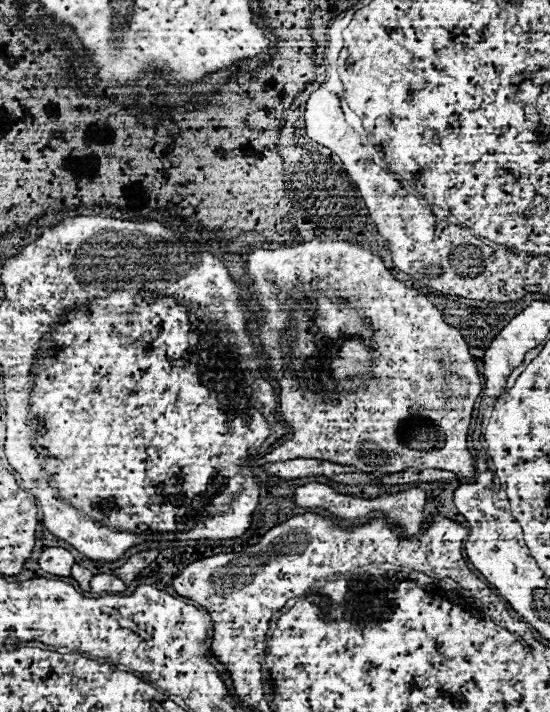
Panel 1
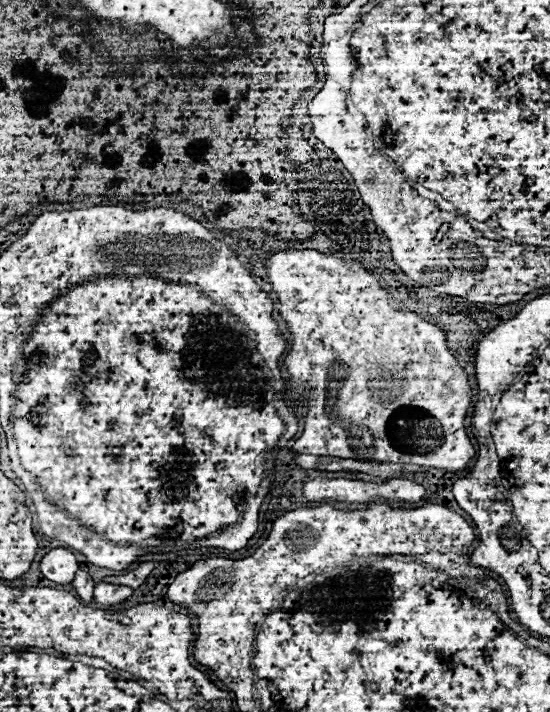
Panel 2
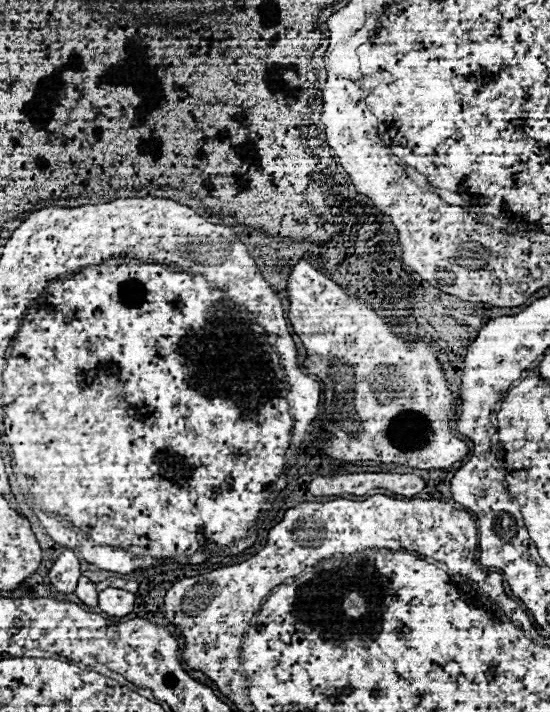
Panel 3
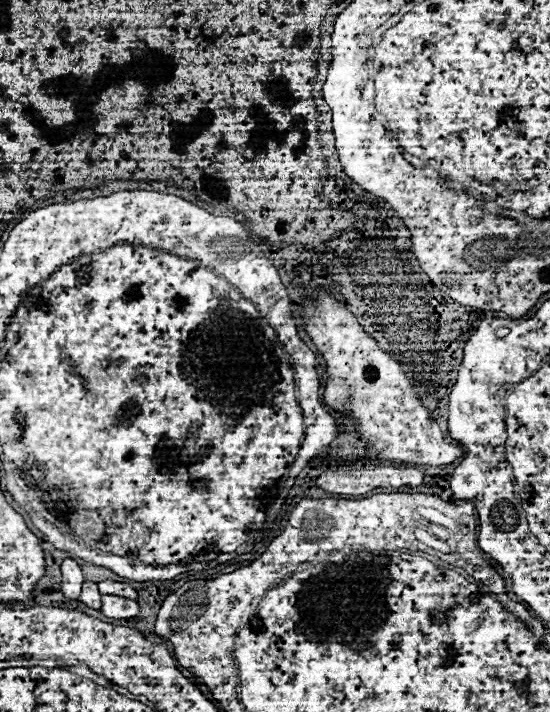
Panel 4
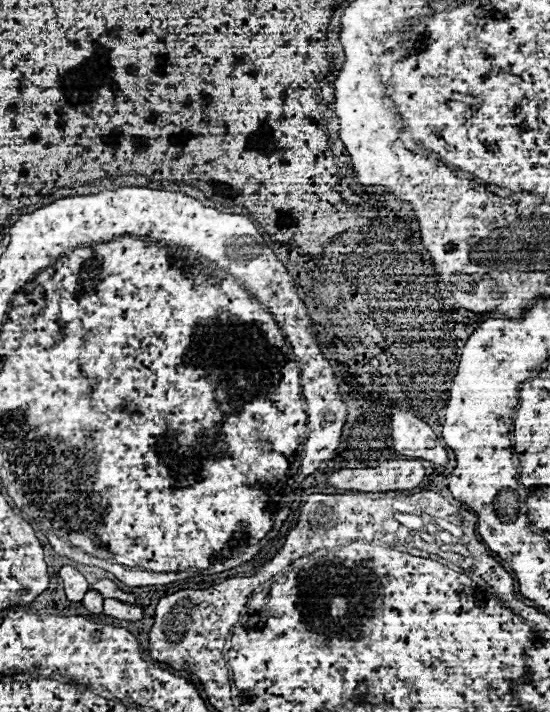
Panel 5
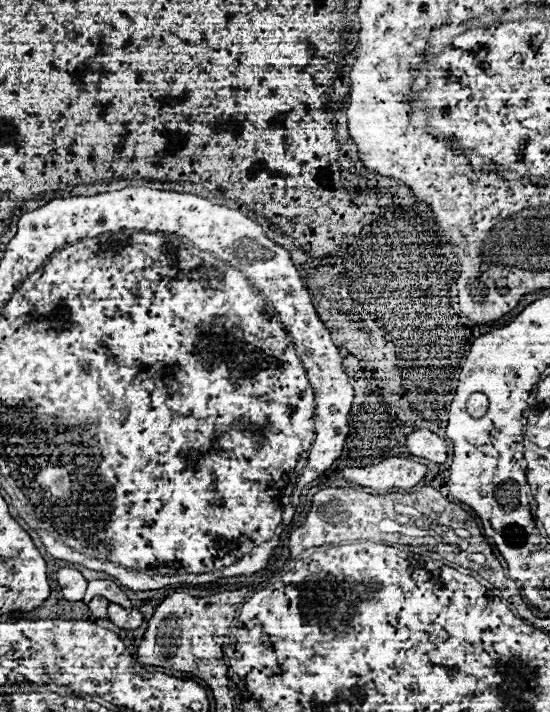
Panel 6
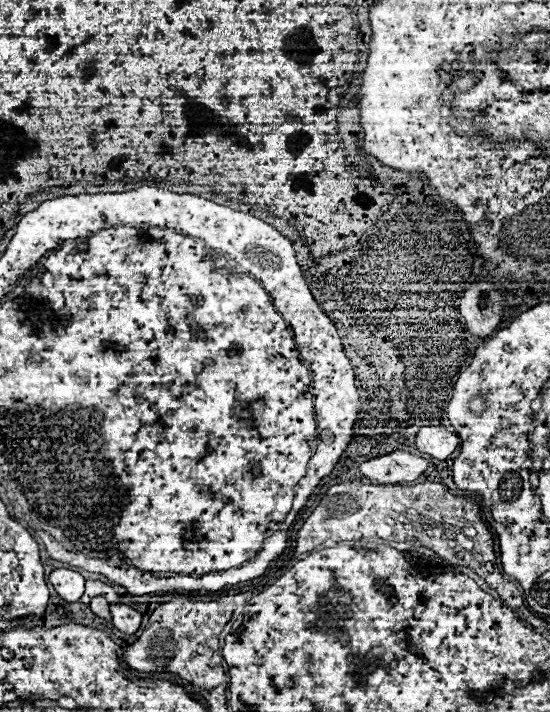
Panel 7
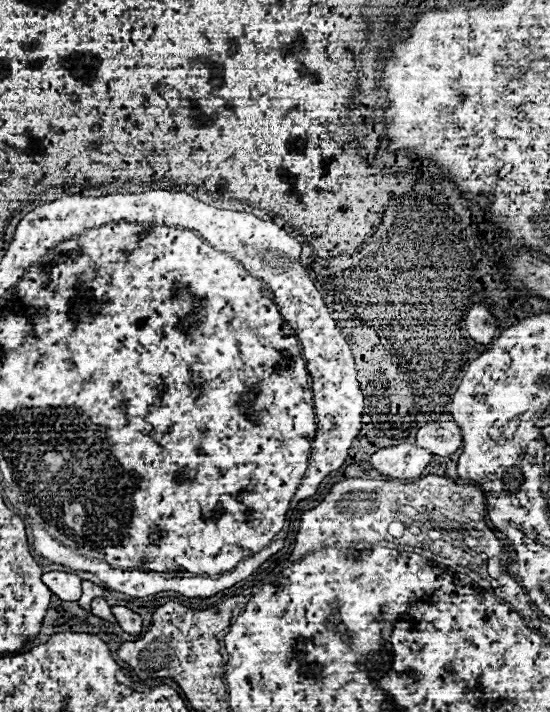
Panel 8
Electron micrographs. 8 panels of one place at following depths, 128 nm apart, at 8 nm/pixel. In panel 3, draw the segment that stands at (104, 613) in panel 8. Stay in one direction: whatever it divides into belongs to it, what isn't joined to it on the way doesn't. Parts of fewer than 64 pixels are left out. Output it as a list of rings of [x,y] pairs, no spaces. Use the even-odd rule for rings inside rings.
[[[80,576],[78,586],[76,586],[74,592],[78,594],[78,598],[80,598],[86,606],[96,606],[96,604],[98,604],[98,592],[96,592],[94,586],[96,586],[96,584],[90,582],[86,576]]]

